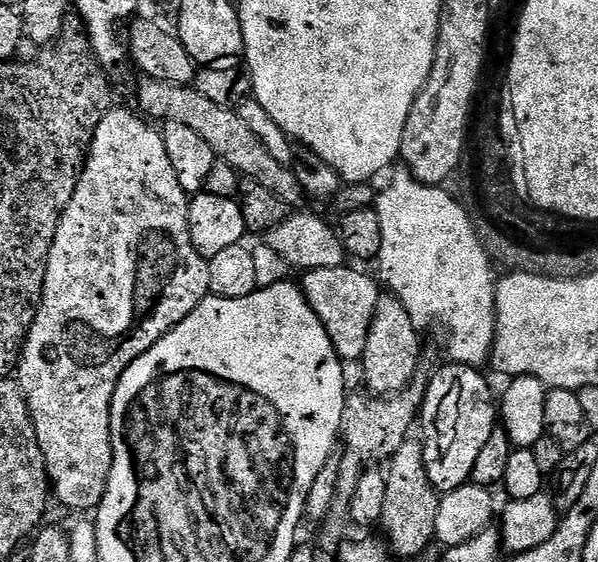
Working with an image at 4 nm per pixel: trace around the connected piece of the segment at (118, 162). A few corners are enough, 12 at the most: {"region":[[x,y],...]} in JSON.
{"region":[[98,124],[18,381],[95,511],[126,368],[210,294],[163,133]]}

